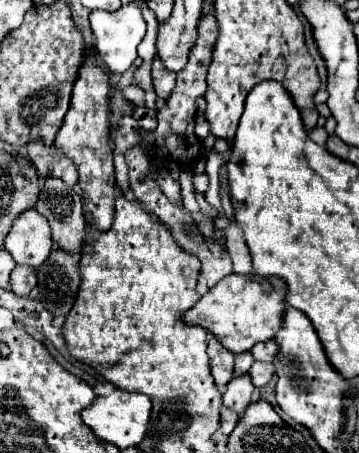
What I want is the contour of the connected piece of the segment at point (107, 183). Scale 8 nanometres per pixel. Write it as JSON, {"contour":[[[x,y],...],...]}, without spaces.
{"contour":[[[89,50],[87,60],[79,72],[73,88],[73,100],[69,112],[65,114],[63,126],[59,128],[53,146],[57,146],[63,156],[67,156],[79,172],[79,184],[83,188],[83,210],[85,222],[95,226],[95,230],[109,230],[113,222],[113,202],[115,202],[115,168],[113,150],[109,144],[109,76],[103,68],[95,64],[95,54]]]}

